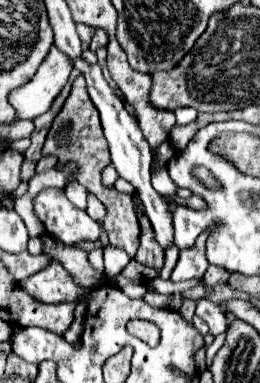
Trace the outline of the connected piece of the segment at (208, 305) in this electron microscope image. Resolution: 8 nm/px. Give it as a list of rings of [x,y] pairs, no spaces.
[[[201,298],[201,300],[197,300],[197,310],[195,310],[195,314],[197,314],[201,320],[207,322],[209,332],[211,332],[213,336],[225,332],[225,328],[227,328],[227,318],[225,318],[225,314],[223,314],[223,310],[221,310],[219,304],[215,304],[215,302],[207,300],[207,298]]]

